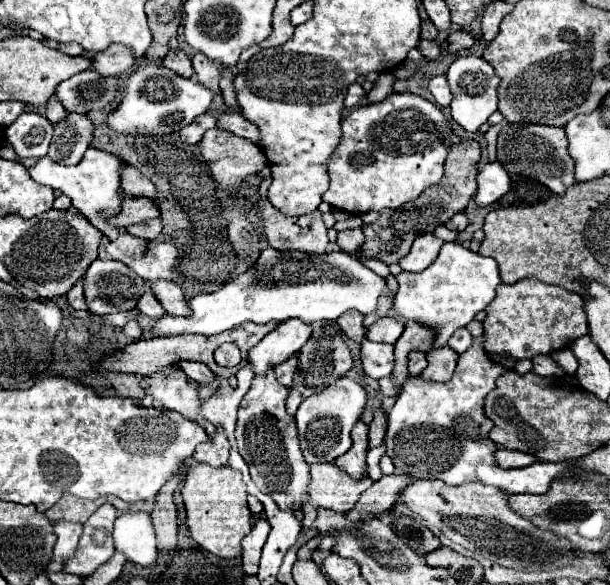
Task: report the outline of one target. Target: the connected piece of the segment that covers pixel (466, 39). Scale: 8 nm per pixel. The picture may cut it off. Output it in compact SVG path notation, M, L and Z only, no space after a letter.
M452 32L450 36L448 36L448 52L450 54L456 54L456 52L460 52L462 48L470 48L474 44L474 38L468 34L468 32Z

